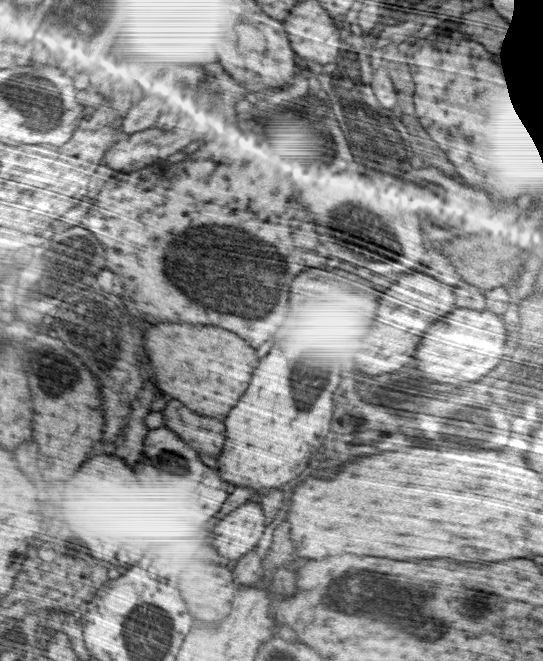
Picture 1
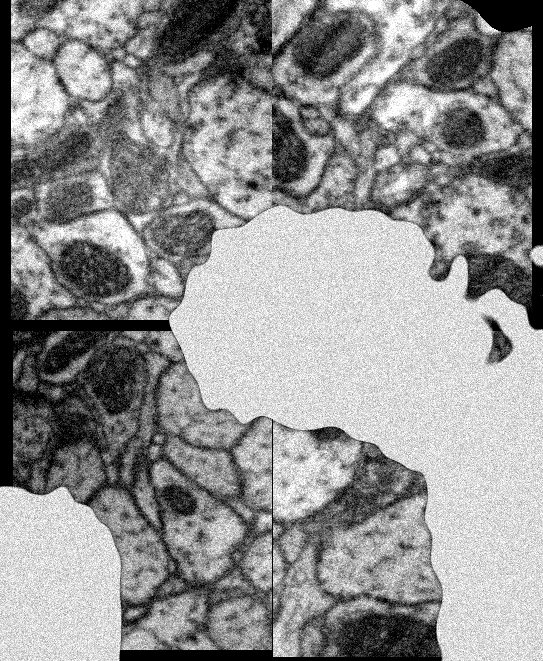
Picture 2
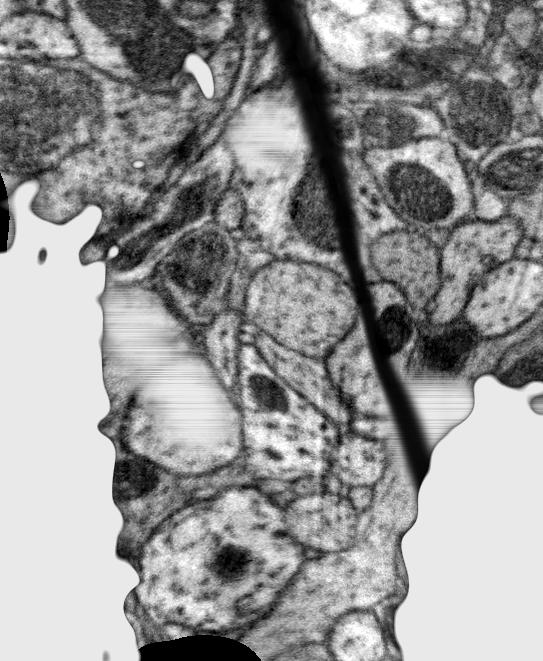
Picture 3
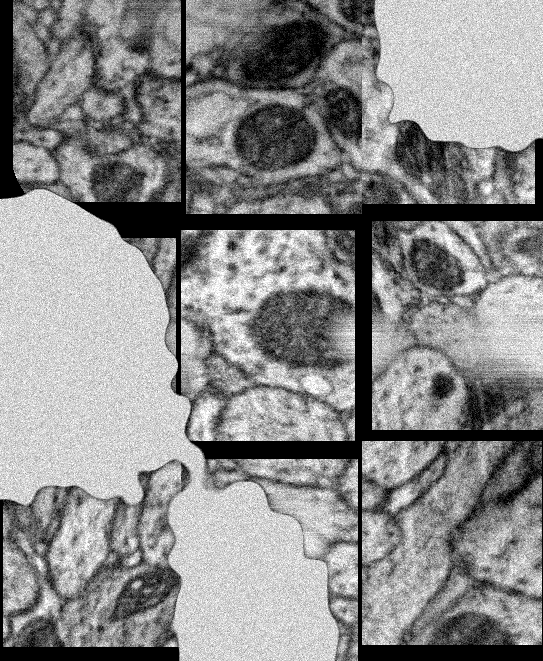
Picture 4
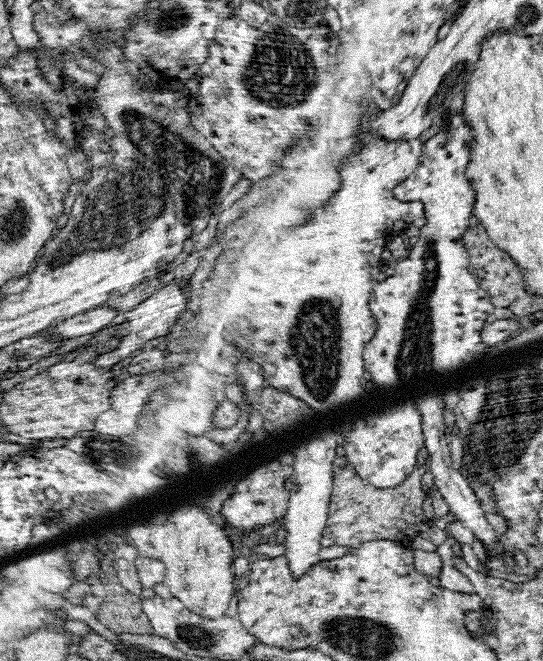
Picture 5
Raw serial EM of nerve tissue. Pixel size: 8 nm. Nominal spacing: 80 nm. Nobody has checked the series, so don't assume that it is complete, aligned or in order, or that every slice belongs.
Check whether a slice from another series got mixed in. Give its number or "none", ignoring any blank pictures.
5

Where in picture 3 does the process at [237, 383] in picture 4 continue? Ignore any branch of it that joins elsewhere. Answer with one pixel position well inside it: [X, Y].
[253, 258]

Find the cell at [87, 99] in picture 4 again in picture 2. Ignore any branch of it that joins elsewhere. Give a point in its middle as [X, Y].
[327, 52]

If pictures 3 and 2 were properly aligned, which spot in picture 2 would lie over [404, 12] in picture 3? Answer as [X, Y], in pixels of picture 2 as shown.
[66, 94]

